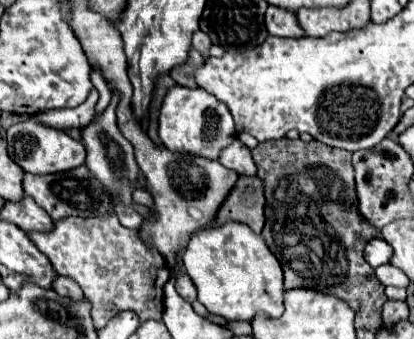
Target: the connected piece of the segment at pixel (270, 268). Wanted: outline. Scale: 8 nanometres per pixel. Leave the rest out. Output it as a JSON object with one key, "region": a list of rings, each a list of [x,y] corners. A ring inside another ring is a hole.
{"region":[[[225,222],[221,226],[207,226],[195,234],[191,234],[189,246],[183,252],[183,266],[189,278],[193,280],[199,302],[215,316],[225,318],[227,322],[233,320],[251,320],[257,312],[265,312],[267,316],[281,316],[283,314],[283,270],[269,246],[265,244],[263,236],[255,234],[243,222]]]}

